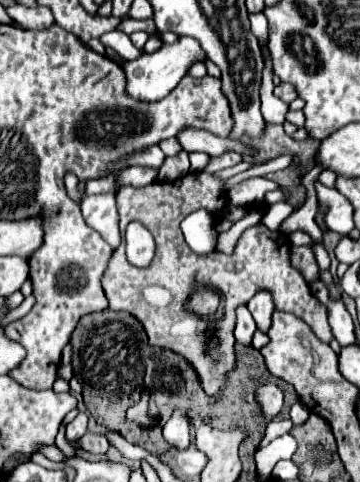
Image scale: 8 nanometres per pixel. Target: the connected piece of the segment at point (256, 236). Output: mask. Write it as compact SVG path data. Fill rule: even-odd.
M204 171L202 173L188 173L186 177L182 177L182 179L174 181L174 183L168 183L168 181L166 183L152 183L152 185L142 187L142 189L120 187L116 201L118 201L118 211L120 211L120 227L126 227L130 221L140 221L144 227L150 229L150 233L154 235L156 245L158 245L158 261L152 261L152 265L146 267L146 269L132 267L128 263L128 259L126 259L124 239L122 239L122 243L118 245L118 249L114 249L114 253L112 253L110 261L108 261L106 273L102 275L102 289L104 289L106 299L108 299L108 307L114 309L114 311L120 311L122 309L122 311L128 311L134 317L138 317L138 321L144 325L144 329L148 333L150 345L172 349L174 353L178 353L184 359L188 359L194 365L194 369L196 369L196 373L198 373L198 377L200 377L200 381L204 385L204 391L208 395L218 395L220 389L224 387L222 377L228 371L234 369L234 361L236 361L236 355L234 355L234 343L236 343L236 339L234 339L234 323L236 323L236 315L234 315L234 311L236 311L236 307L242 305L242 303L248 303L254 297L254 293L258 293L262 289L266 289L266 291L272 293L272 297L276 301L276 309L294 313L296 317L300 317L302 321L306 321L308 327L314 331L314 335L320 341L326 341L328 343L332 339L330 325L328 325L328 315L326 315L326 307L320 305L318 301L314 301L314 297L310 297L312 293L310 293L310 287L304 281L302 273L290 265L290 241L288 241L288 235L286 233L282 233L282 231L270 231L264 225L248 227L240 235L240 239L238 239L232 255L226 255L226 253L222 253L218 249L210 251L208 255L196 255L186 245L184 235L180 231L180 223L182 223L182 219L186 215L190 215L190 213L194 213L198 209L206 209L214 217L224 215L226 206L226 187L224 187L224 180L218 179L212 173L204 173ZM218 291L226 299L226 317L222 321L204 319L206 315L216 313L216 309L220 305L220 293Z

